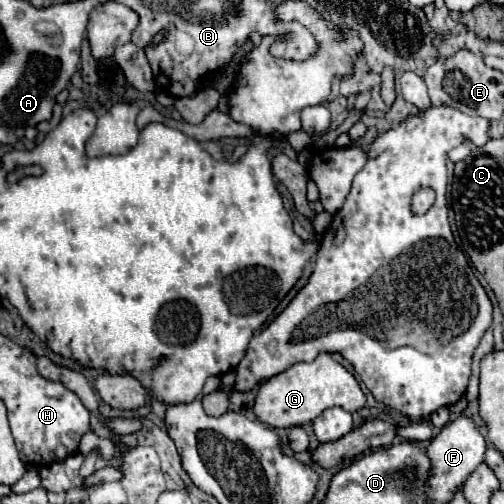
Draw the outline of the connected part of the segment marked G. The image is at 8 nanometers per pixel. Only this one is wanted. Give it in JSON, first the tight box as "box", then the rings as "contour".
{"box":[254,352,366,428],"contour":[[[322,352],[314,362],[298,362],[284,370],[278,376],[260,384],[254,414],[260,422],[272,428],[292,428],[292,426],[306,426],[316,416],[320,416],[326,408],[340,406],[348,412],[360,410],[366,404],[366,396],[358,384],[358,380],[338,364],[332,354]]]}

